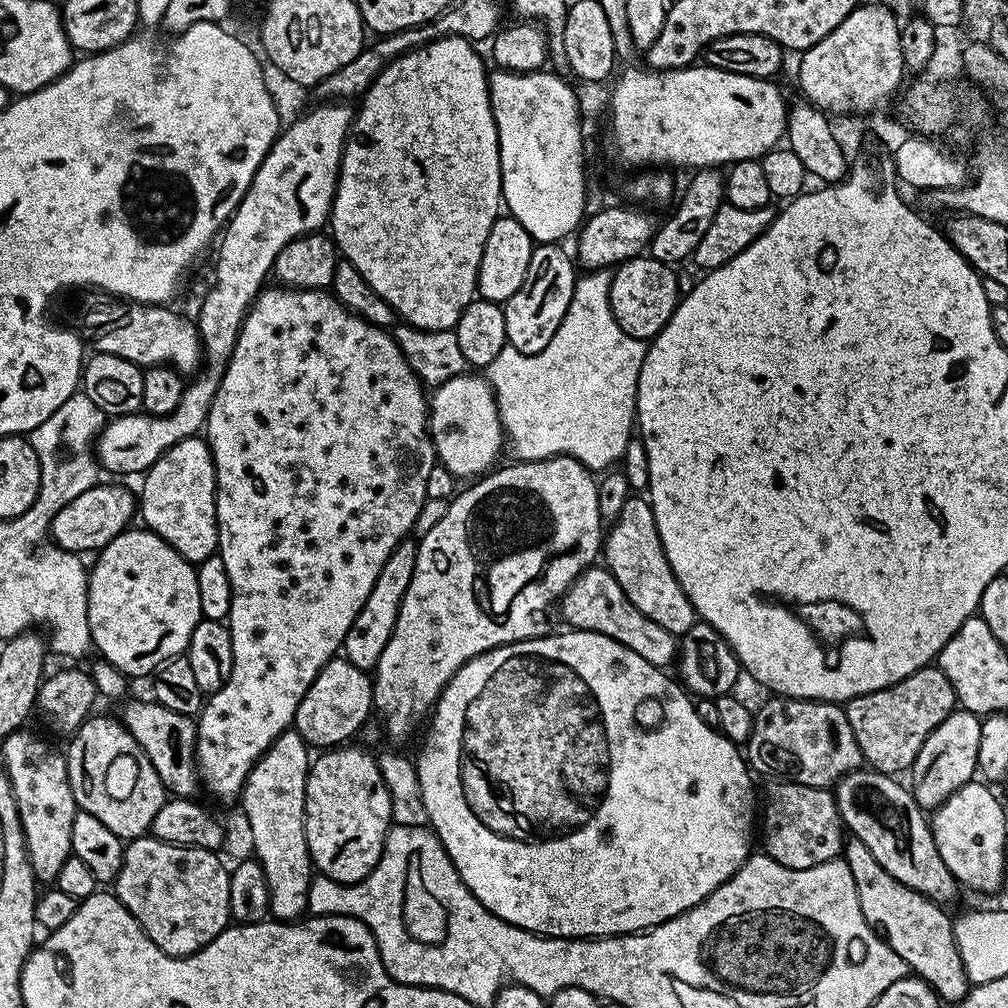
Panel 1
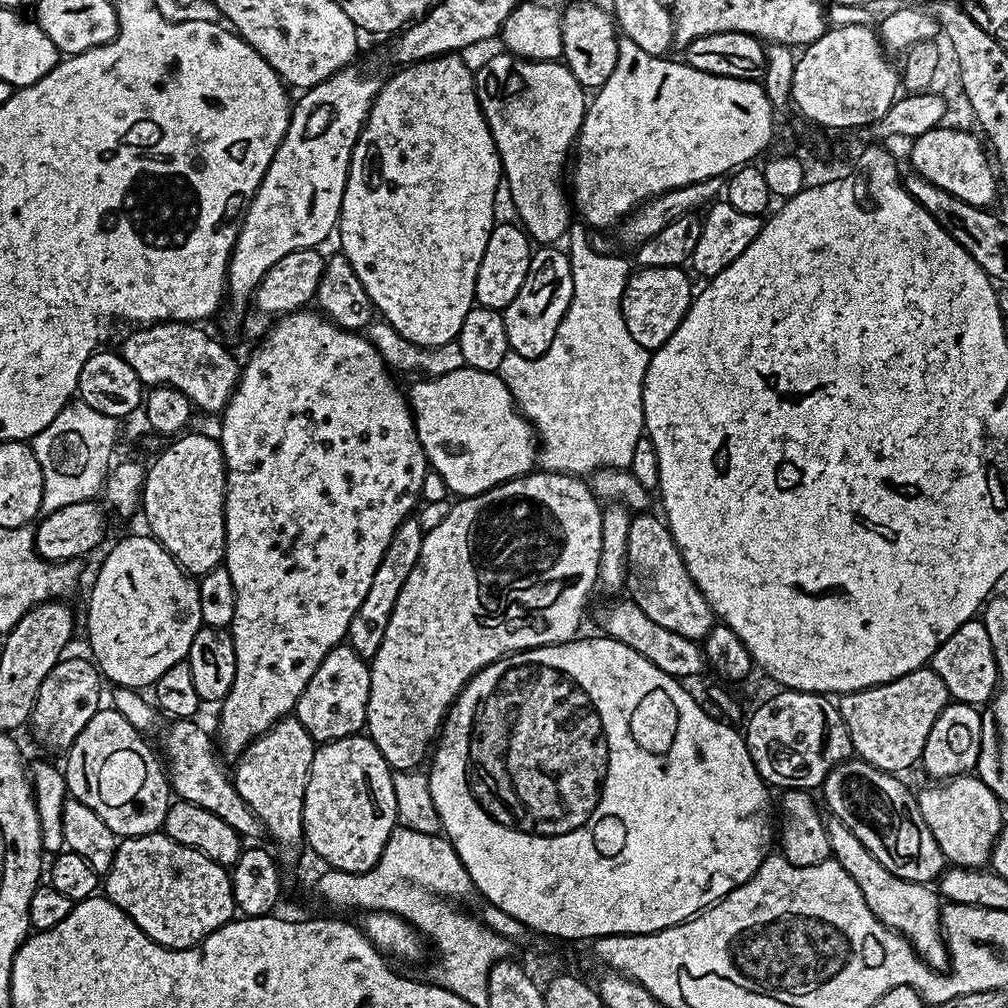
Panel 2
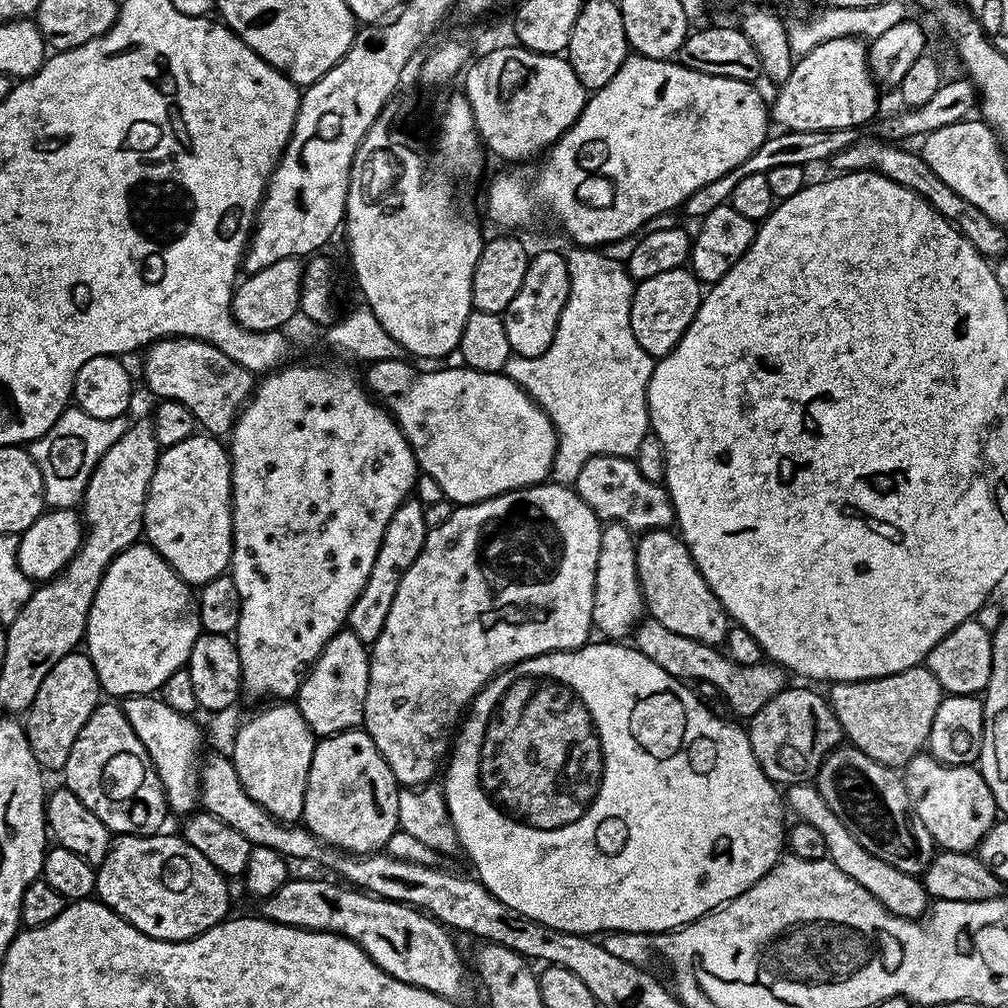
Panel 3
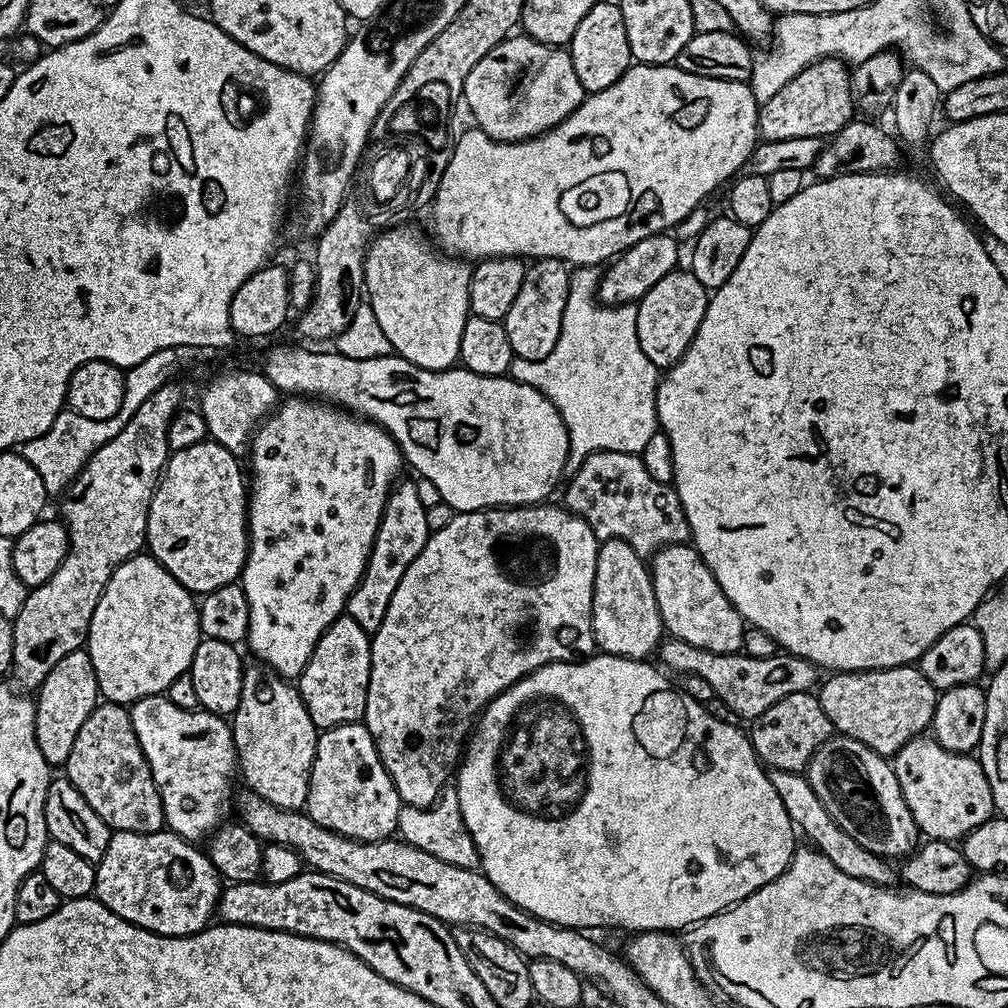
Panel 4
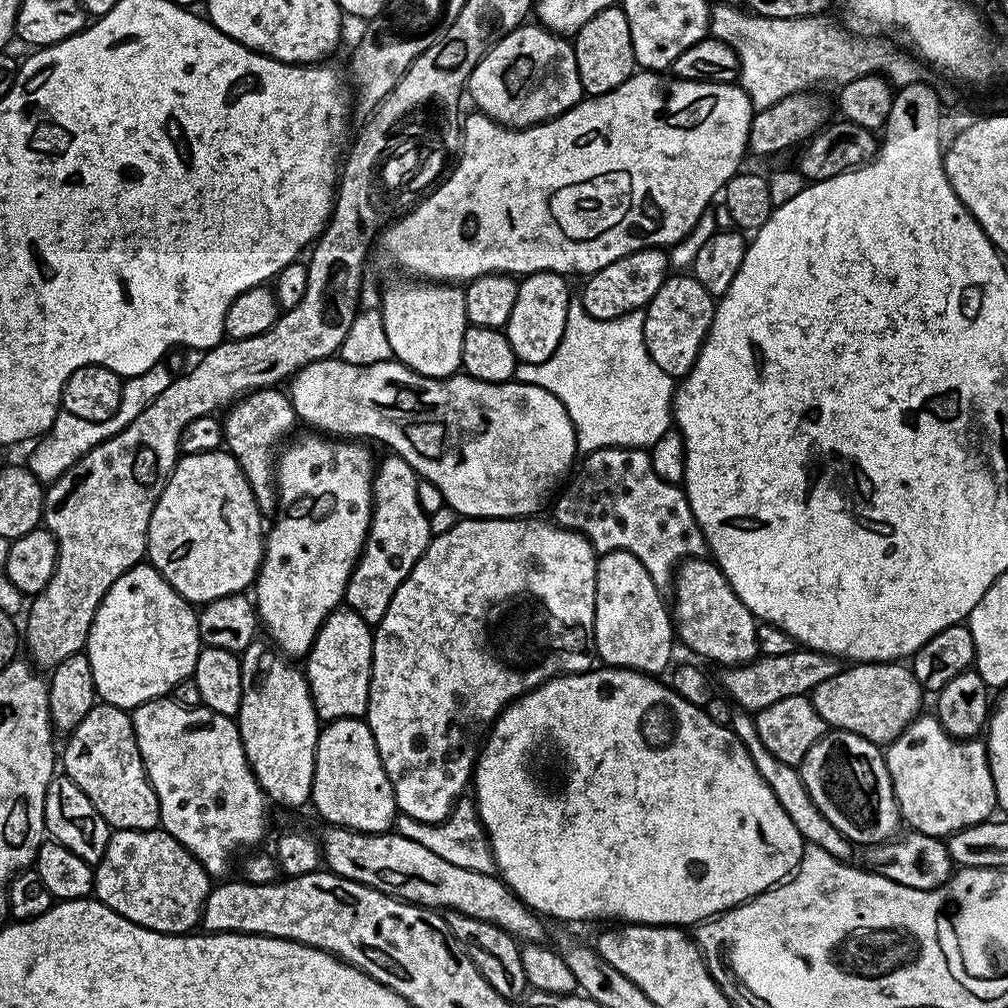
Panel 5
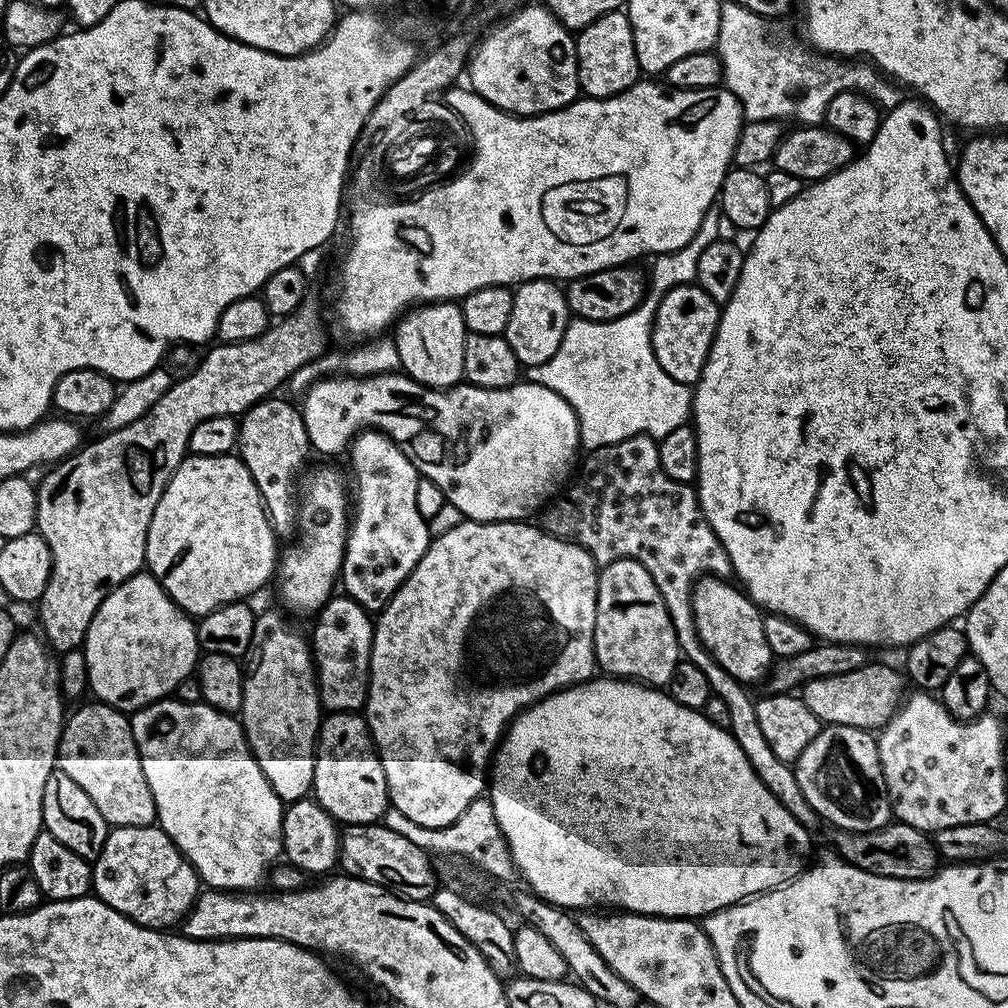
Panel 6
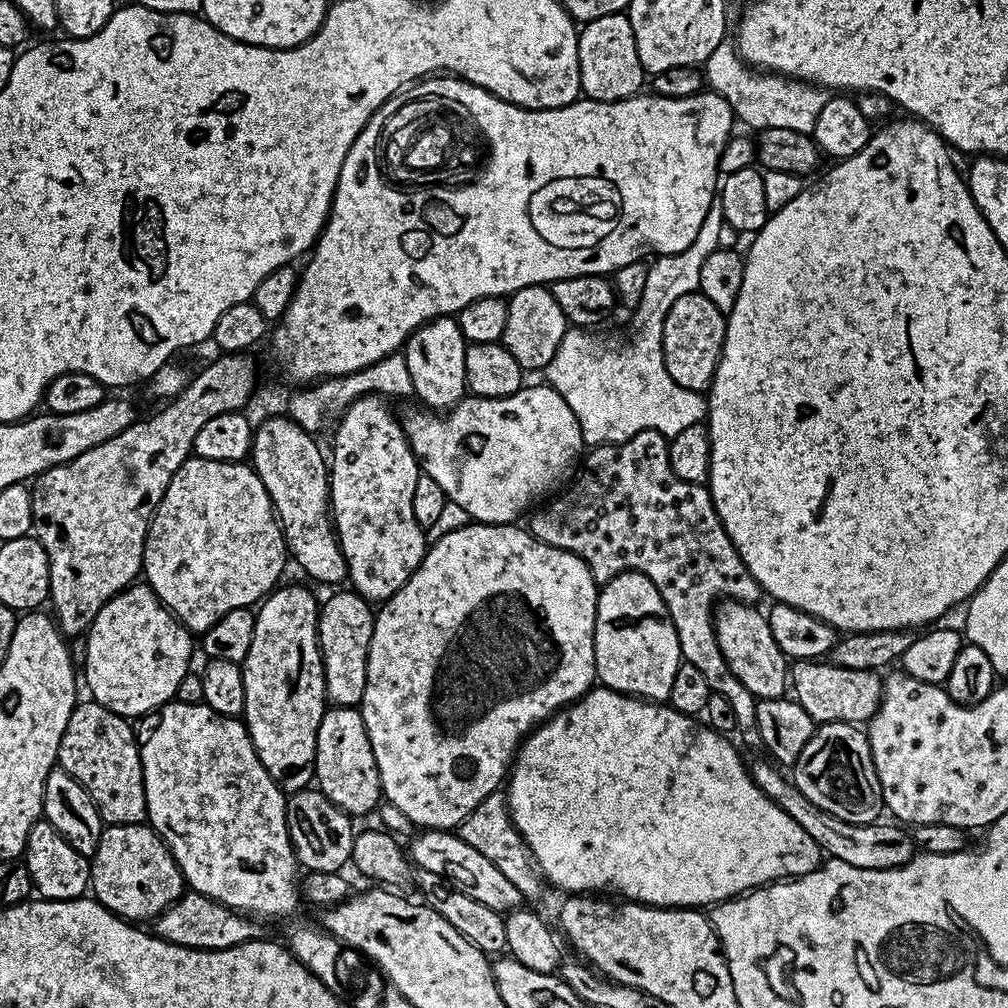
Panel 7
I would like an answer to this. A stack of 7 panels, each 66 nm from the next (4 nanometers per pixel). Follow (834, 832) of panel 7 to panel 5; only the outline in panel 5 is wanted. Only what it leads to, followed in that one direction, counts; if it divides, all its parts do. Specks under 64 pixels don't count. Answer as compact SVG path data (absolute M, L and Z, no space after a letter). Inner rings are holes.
M915 830L905 831L880 844L861 847L858 852L858 860L867 871L878 874L882 878L890 878L890 882L910 886L914 890L940 888L954 871L954 861L948 854L947 843L939 836L927 836Z

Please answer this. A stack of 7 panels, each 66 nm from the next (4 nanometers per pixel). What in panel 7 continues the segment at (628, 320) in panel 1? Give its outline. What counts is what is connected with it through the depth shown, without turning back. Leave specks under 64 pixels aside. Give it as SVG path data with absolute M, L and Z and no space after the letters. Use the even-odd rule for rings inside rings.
M700 291L682 294L682 298L670 306L662 330L662 350L670 378L674 378L674 382L686 390L707 393L720 361L725 334L725 313L720 312L710 298L703 296Z

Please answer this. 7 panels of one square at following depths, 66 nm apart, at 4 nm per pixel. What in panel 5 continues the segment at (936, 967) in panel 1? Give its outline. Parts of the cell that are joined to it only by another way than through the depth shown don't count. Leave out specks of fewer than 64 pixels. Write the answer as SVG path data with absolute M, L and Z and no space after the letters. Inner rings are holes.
M743 710L733 711L730 727L732 733L746 746L754 766L758 766L758 774L762 774L762 782L766 782L766 786L770 786L774 798L778 798L778 806L782 806L782 810L786 810L786 815L790 818L790 822L794 822L794 826L798 826L798 834L802 834L804 841L814 846L822 846L822 850L826 850L826 854L830 854L834 858L845 862L851 861L854 856L852 841L847 840L828 821L826 814L822 814L822 810L818 810L814 798L810 798L810 794L802 782L799 767L786 762L778 762L778 758L774 758L774 754L770 754L770 750L766 750L766 745L762 743L762 738L758 738L758 730L756 729L753 713Z

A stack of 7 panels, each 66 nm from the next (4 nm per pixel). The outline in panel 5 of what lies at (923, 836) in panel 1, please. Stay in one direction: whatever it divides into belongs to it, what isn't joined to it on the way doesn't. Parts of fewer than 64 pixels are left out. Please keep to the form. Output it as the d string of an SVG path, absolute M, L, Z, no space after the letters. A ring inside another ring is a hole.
M828 730L825 731L824 737L818 742L814 742L814 746L810 746L806 758L798 767L802 782L806 786L810 798L814 798L818 810L822 810L822 814L826 814L828 821L847 840L851 840L853 845L880 844L884 840L893 839L901 831L902 821L898 802L894 798L894 786L884 761L881 745L872 744L866 738L853 732Z

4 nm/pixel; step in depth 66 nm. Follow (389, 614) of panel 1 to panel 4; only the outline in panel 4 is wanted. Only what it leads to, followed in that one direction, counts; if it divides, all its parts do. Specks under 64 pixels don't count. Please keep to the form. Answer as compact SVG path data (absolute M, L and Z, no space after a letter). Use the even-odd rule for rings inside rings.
M400 482L393 487L380 519L368 565L358 586L350 594L346 609L346 614L369 634L382 626L386 610L390 610L390 598L394 598L394 590L398 590L398 582L402 582L402 574L406 574L410 562L422 554L422 546L426 546L430 535L426 526L427 513L427 508L419 501L415 483Z

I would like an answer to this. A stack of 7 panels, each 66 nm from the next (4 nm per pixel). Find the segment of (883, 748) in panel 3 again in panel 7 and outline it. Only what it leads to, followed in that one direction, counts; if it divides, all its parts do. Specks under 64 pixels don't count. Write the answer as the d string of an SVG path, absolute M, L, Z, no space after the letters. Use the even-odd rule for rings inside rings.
M819 659L797 660L790 668L790 692L794 699L810 714L810 718L820 724L843 724L863 725L871 720L872 715L880 708L880 700L884 696L884 681L880 672L870 670L846 670L842 666L834 666Z

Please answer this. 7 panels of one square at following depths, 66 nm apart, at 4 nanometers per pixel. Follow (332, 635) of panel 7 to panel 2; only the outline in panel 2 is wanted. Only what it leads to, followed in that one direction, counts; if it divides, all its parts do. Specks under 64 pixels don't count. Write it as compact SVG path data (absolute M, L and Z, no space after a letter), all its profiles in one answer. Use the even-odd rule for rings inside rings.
M341 642L322 658L322 666L314 670L306 690L296 703L295 719L299 720L302 727L310 733L313 741L328 744L331 740L341 740L347 736L354 736L365 731L368 723L368 699L370 698L370 678L372 670L369 661L360 653L353 650L351 643Z

